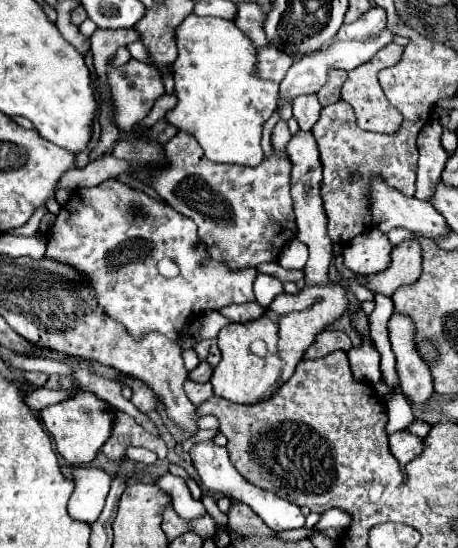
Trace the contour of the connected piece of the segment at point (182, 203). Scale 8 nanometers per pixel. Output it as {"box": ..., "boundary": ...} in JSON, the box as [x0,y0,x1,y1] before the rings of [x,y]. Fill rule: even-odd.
{"box":[144,131,296,271],"boundary":[[[178,131],[164,145],[164,151],[168,157],[168,167],[156,169],[156,173],[148,171],[144,181],[160,197],[164,197],[170,207],[190,217],[198,225],[198,239],[208,247],[208,255],[214,261],[222,261],[232,271],[258,267],[260,263],[276,261],[280,255],[280,249],[296,237],[296,215],[294,215],[294,203],[290,197],[292,163],[286,153],[272,151],[272,155],[264,157],[262,163],[256,167],[214,163],[204,157],[202,147],[188,131]]]}

